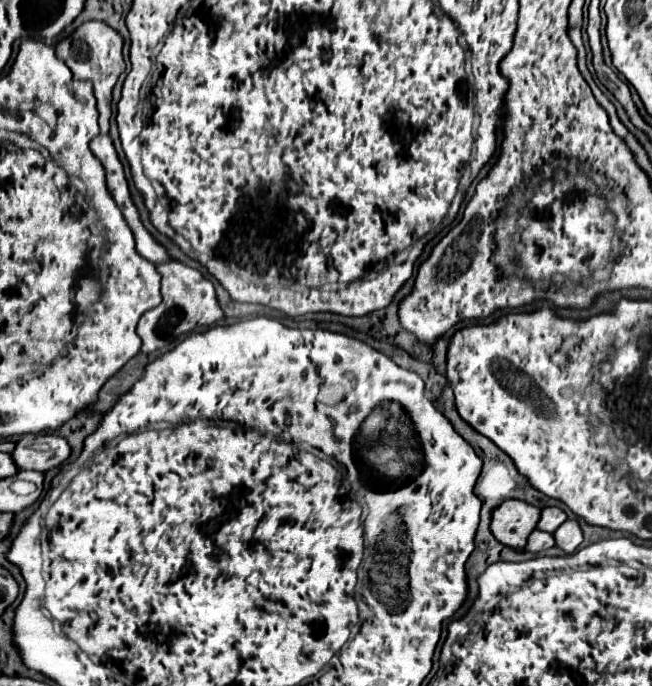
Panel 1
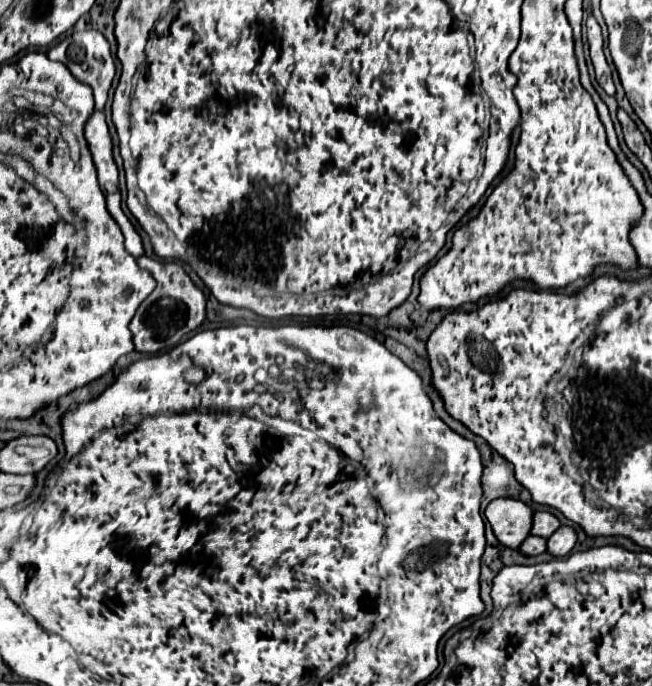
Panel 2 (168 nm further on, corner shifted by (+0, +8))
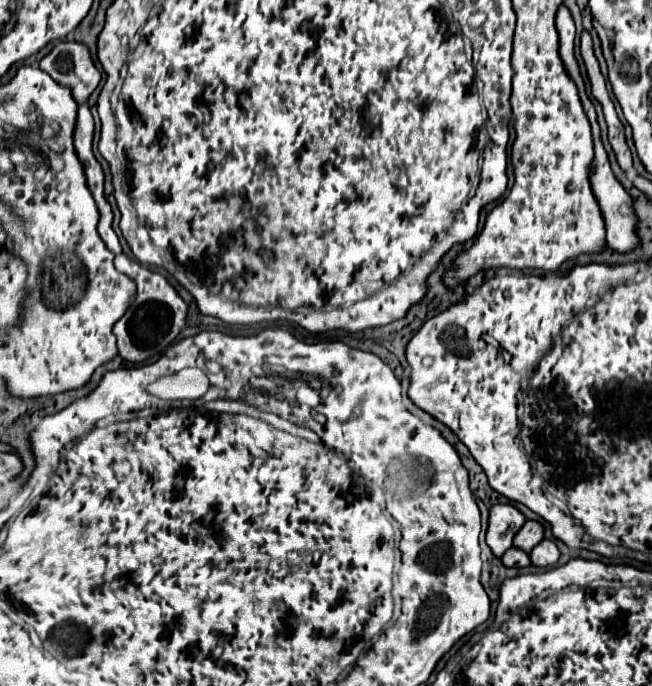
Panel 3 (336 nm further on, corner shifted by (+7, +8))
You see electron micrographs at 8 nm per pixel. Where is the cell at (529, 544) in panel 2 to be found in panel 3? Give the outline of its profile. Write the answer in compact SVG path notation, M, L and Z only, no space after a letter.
M512 546L512 548L502 556L502 562L504 562L504 566L528 566L528 564L530 564L530 556L524 554L524 550Z

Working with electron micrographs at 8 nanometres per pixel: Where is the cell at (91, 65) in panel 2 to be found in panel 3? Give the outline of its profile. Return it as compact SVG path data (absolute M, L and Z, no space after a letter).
M58 42L42 60L40 68L58 84L68 86L78 104L86 104L100 84L102 74L92 62L90 50L82 42Z

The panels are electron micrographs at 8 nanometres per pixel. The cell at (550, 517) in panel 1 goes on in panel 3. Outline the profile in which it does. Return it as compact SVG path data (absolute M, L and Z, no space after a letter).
M528 520L520 532L514 536L514 546L516 548L522 548L524 552L530 552L538 542L542 542L544 538L544 528L540 522L536 520Z

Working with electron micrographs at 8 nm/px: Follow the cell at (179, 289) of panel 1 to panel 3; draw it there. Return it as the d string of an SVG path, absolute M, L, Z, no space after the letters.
M126 254L116 256L114 264L138 286L136 300L130 304L126 314L114 326L114 334L118 338L118 354L128 362L146 362L148 358L162 354L176 340L176 336L186 324L188 304L180 298L180 294L162 274L148 270L140 262L130 260Z

